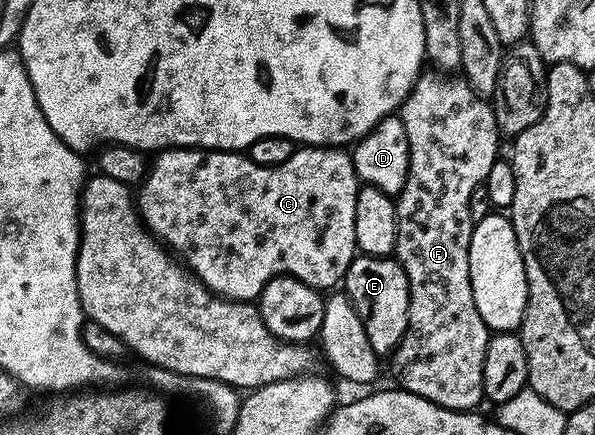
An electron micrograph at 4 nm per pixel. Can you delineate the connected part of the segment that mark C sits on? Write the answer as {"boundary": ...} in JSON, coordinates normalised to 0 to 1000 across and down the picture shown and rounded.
{"boundary":[[[523,336],[499,338],[481,372],[467,382],[434,382],[408,347],[373,349],[345,345],[341,340],[279,340],[261,352],[262,368],[247,379],[240,414],[232,425],[232,448],[227,453],[229,476],[244,524],[306,600],[323,632],[331,634],[350,660],[351,674],[378,690],[407,690],[430,694],[437,687],[442,662],[464,634],[492,634],[514,657],[533,667],[558,662],[573,651],[588,611],[588,602],[602,584],[595,547],[595,474],[598,441],[608,428],[598,409],[595,372],[578,340],[526,340]]]}

